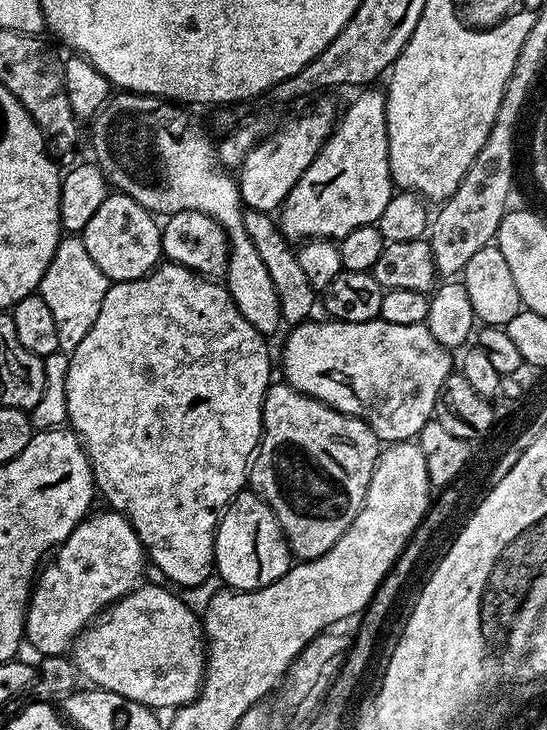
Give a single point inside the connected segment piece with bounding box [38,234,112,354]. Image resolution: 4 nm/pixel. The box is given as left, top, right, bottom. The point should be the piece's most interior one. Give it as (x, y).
(73, 287)

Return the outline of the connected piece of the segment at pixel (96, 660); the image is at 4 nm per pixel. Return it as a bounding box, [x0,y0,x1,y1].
[70,583,204,710]

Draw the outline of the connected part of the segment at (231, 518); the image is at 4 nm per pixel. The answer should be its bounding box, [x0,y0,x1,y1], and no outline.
[214,490,293,592]

